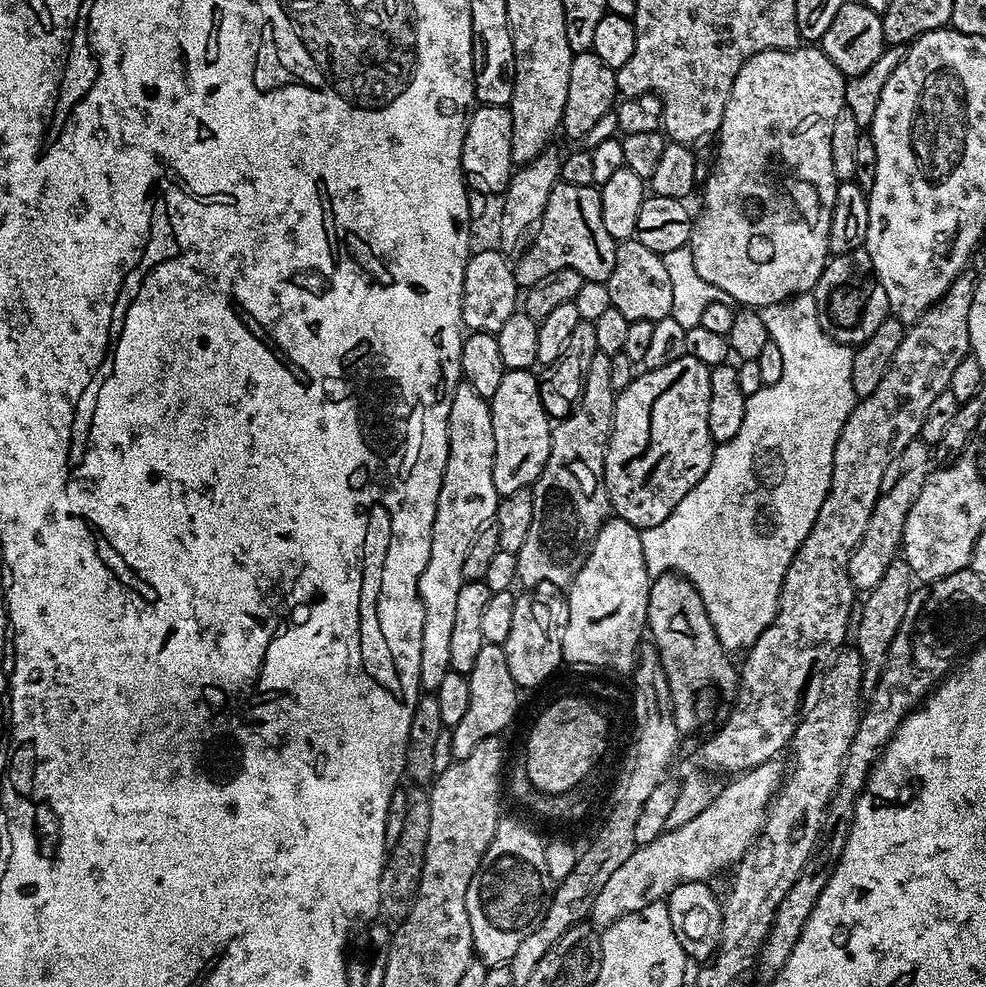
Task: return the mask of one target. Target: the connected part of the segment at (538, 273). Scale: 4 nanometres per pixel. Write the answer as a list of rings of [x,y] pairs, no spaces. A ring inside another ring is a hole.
[[[559,182],[553,186],[535,232],[532,245],[519,253],[520,261],[514,264],[516,283],[521,289],[534,288],[546,277],[567,268],[578,270],[585,281],[607,282],[610,278],[614,270],[617,241],[610,238],[602,223],[600,193],[593,185],[570,186]]]

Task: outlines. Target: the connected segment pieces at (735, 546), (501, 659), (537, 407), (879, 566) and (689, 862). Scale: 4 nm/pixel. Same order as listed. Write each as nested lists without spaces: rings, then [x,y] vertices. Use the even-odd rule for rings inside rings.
[[[801,294],[789,299],[771,304],[765,308],[759,309],[762,322],[766,322],[768,338],[776,343],[779,352],[782,354],[782,378],[778,382],[767,386],[757,387],[757,392],[749,391],[746,402],[746,418],[742,418],[742,430],[730,438],[730,442],[715,445],[710,470],[691,488],[674,506],[674,510],[658,526],[650,526],[643,529],[640,533],[642,538],[642,554],[646,558],[649,577],[655,578],[662,575],[663,572],[675,572],[684,576],[695,586],[706,610],[710,614],[710,622],[722,642],[722,646],[728,649],[729,653],[736,654],[736,651],[747,649],[770,626],[770,622],[776,617],[776,611],[780,605],[780,591],[786,570],[806,534],[814,526],[814,518],[818,518],[818,510],[822,510],[822,502],[828,497],[830,482],[832,481],[832,455],[834,446],[838,442],[838,434],[846,422],[846,418],[851,414],[852,409],[858,403],[858,397],[854,394],[854,386],[850,382],[850,366],[852,365],[853,349],[846,344],[839,344],[818,322],[818,306],[816,297],[812,294]]]
[[[484,644],[478,650],[478,659],[474,661],[474,670],[467,673],[470,686],[470,706],[466,706],[466,714],[456,728],[451,729],[452,755],[457,760],[466,758],[482,738],[500,736],[503,728],[512,724],[516,716],[516,692],[518,686],[510,674],[510,662],[506,662],[506,654],[502,644]]]
[[[513,368],[505,371],[502,383],[490,398],[494,422],[494,490],[509,496],[523,488],[531,489],[550,458],[552,429],[550,418],[542,406],[540,380],[535,371]]]
[[[920,438],[910,441],[896,455],[894,462],[890,462],[890,466],[886,466],[886,474],[882,478],[878,502],[874,502],[874,510],[870,514],[870,522],[866,522],[866,530],[862,534],[858,546],[850,554],[850,562],[848,563],[850,582],[853,589],[860,591],[861,588],[861,593],[867,594],[874,586],[878,586],[878,582],[882,580],[882,574],[886,574],[886,566],[890,566],[890,562],[897,559],[898,553],[901,551],[902,530],[906,526],[906,514],[910,514],[910,506],[914,506],[914,498],[918,498],[918,490],[922,490],[930,471],[930,465],[928,465],[930,448],[927,448],[922,441],[923,439]]]
[[[773,758],[762,762],[755,768],[747,771],[741,771],[735,778],[729,782],[728,786],[721,787],[720,793],[710,802],[710,806],[702,811],[693,821],[686,822],[684,826],[678,826],[677,829],[661,831],[661,836],[653,838],[649,844],[641,843],[635,852],[606,878],[602,890],[598,890],[596,900],[592,903],[590,920],[593,925],[607,926],[614,923],[618,918],[622,918],[631,912],[645,908],[647,904],[655,904],[663,901],[674,886],[682,882],[694,882],[702,880],[711,881],[711,876],[719,874],[723,868],[731,869],[739,864],[742,857],[748,853],[752,847],[756,835],[760,833],[760,827],[764,825],[764,820],[768,817],[769,807],[782,783],[782,777],[785,775],[786,768],[779,764],[780,760]]]

